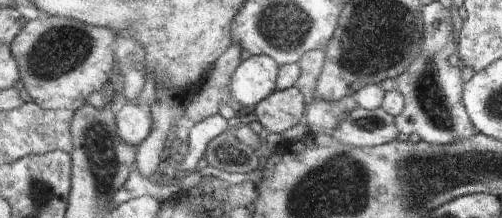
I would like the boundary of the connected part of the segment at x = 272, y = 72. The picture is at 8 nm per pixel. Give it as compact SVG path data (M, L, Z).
M252 55L239 63L230 79L230 98L241 107L254 107L277 88L279 66L269 56Z

